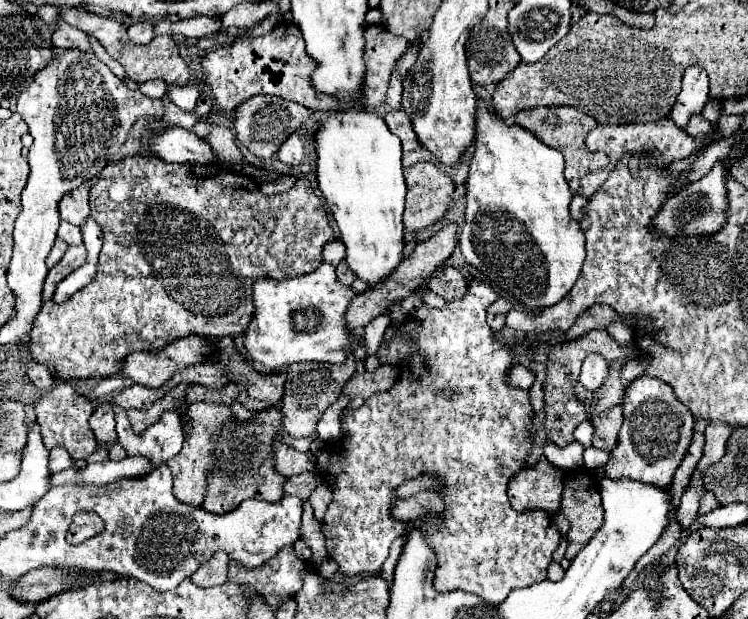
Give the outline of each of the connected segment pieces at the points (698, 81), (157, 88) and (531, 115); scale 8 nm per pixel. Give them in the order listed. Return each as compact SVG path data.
M690 66L684 72L682 78L682 90L678 94L678 100L672 108L670 118L674 118L676 126L686 128L688 120L702 112L704 104L708 100L708 76L704 74L704 68L700 66Z
M161 79L138 83L138 89L147 97L157 99L162 98L166 92L166 83Z
M538 106L538 108L530 108L530 110L522 110L514 116L514 124L516 126L524 126L524 130L536 134L544 144L548 144L550 148L556 148L562 152L564 160L566 160L566 180L572 180L572 178L584 178L584 174L590 174L592 170L600 170L604 166L608 166L608 156L606 154L596 154L596 152L590 152L584 144L584 138L586 134L598 126L598 122L576 110L576 108L570 108L570 106Z

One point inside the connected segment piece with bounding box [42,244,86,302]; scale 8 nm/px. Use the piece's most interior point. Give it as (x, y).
(76, 256)

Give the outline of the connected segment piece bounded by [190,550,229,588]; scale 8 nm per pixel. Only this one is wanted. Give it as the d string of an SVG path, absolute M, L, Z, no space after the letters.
M217 550L210 560L190 578L194 584L208 588L216 582L228 582L229 558L223 550Z

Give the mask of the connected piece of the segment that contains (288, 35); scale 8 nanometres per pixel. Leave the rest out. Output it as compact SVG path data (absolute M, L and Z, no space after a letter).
M280 22L266 36L239 39L232 46L220 46L206 52L202 58L202 82L210 88L216 104L224 112L236 110L244 100L256 94L280 96L314 110L332 112L336 106L346 106L338 98L312 90L312 70L316 62L308 58L300 28L294 22Z

